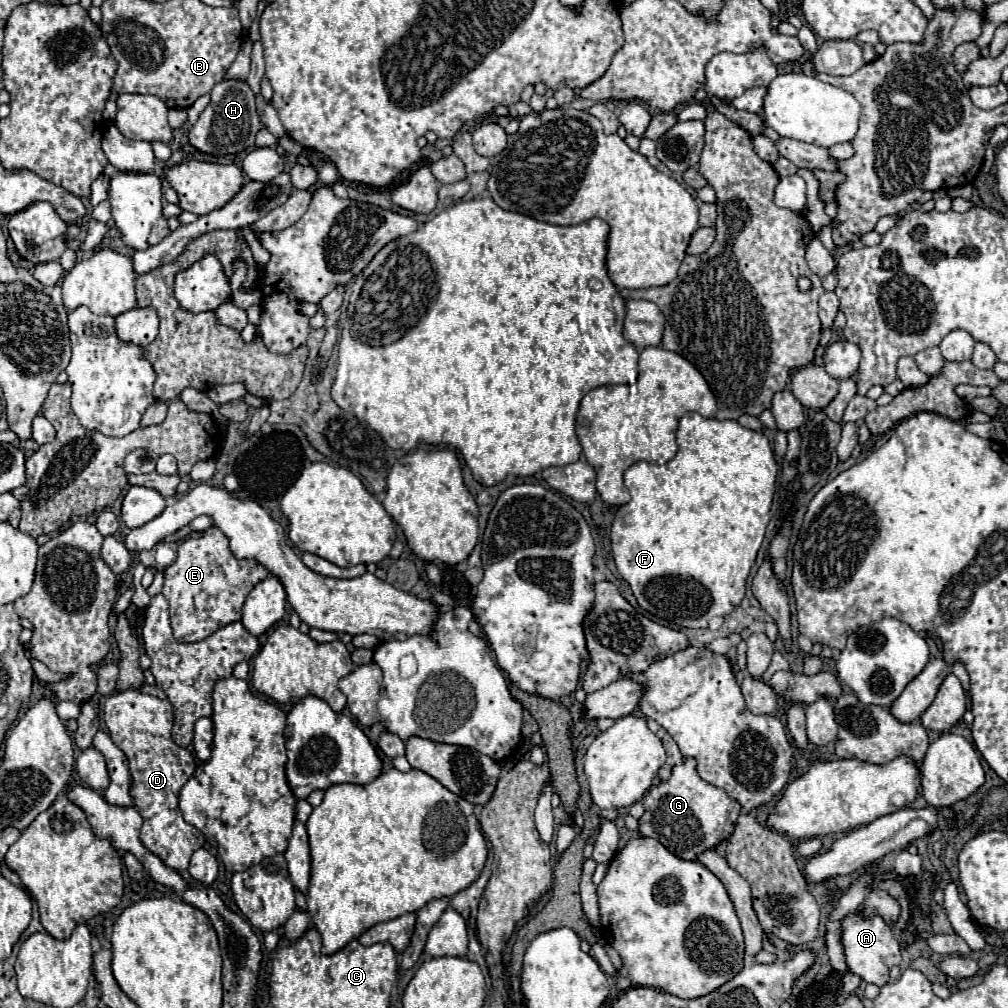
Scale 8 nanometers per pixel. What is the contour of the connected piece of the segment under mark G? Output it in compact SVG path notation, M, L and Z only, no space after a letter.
M685 759L683 765L673 767L673 775L665 783L651 787L641 803L645 807L645 813L639 819L639 833L643 837L657 839L659 843L663 843L663 847L667 851L671 851L679 859L687 859L687 861L697 861L699 853L703 853L707 849L715 849L721 841L728 840L733 834L739 811L741 811L741 805L735 799L731 799L725 789L719 789L719 787L703 781L697 775L697 761L693 761L693 759Z

